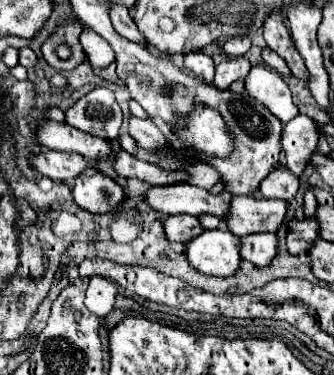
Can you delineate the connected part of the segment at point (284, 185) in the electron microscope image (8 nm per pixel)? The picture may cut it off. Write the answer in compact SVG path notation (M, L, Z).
M276 169L276 171L270 171L268 179L264 179L264 183L260 183L260 193L266 199L290 201L296 195L298 187L300 187L300 181L296 175L292 175L292 171Z

